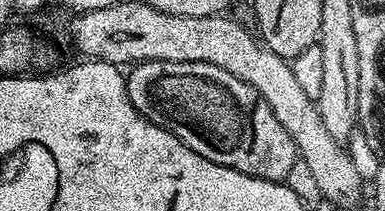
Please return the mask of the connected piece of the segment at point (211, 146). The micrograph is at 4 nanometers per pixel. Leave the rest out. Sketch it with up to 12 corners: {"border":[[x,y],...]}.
{"border":[[139,62],[128,100],[224,168],[285,182],[298,149],[244,80]]}

